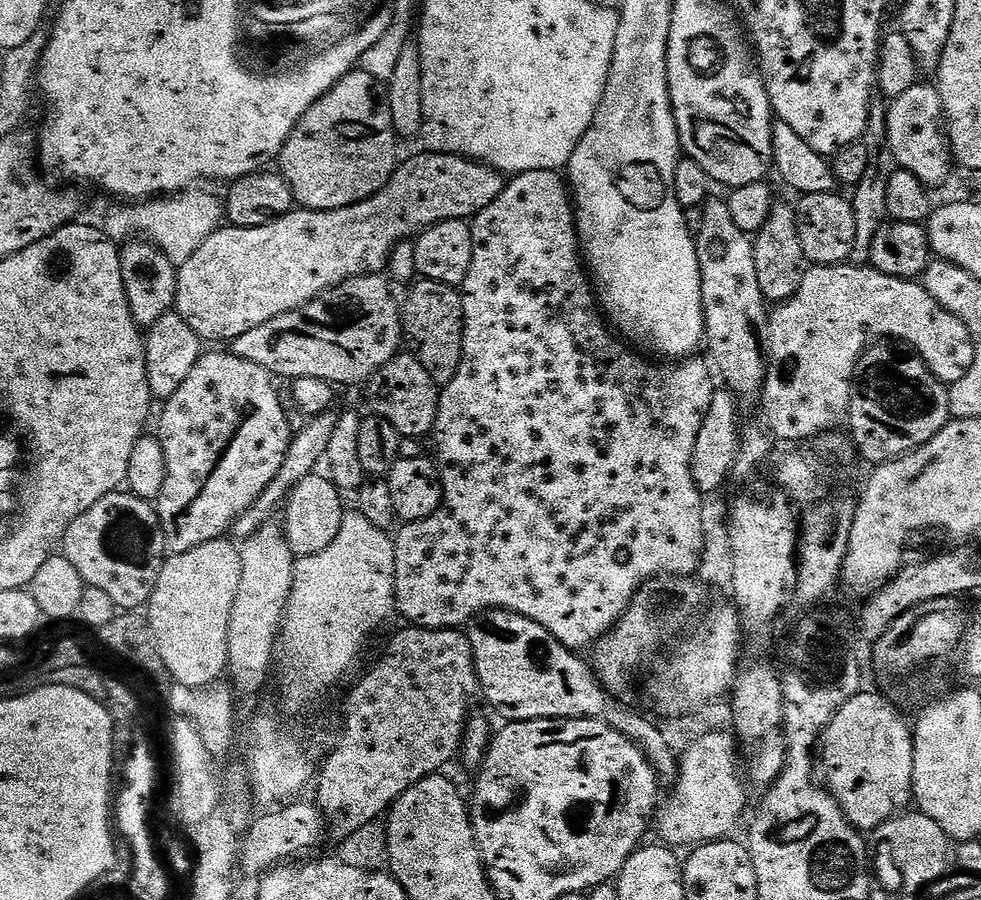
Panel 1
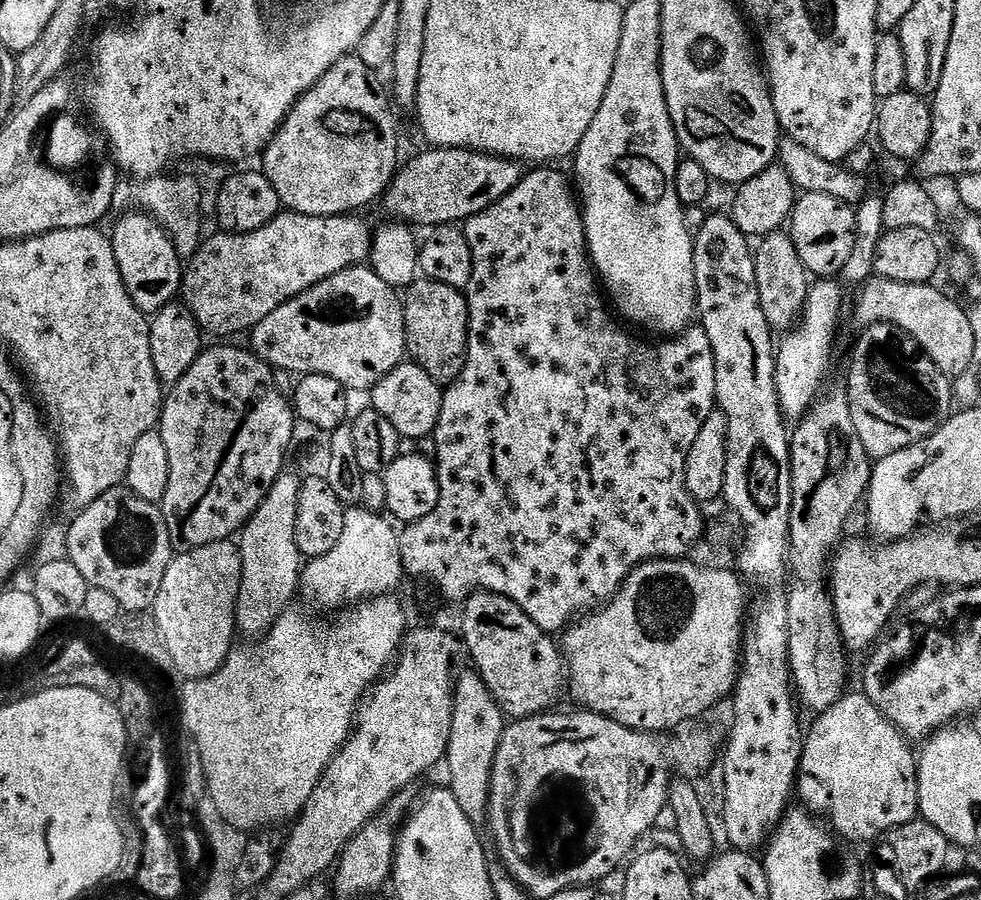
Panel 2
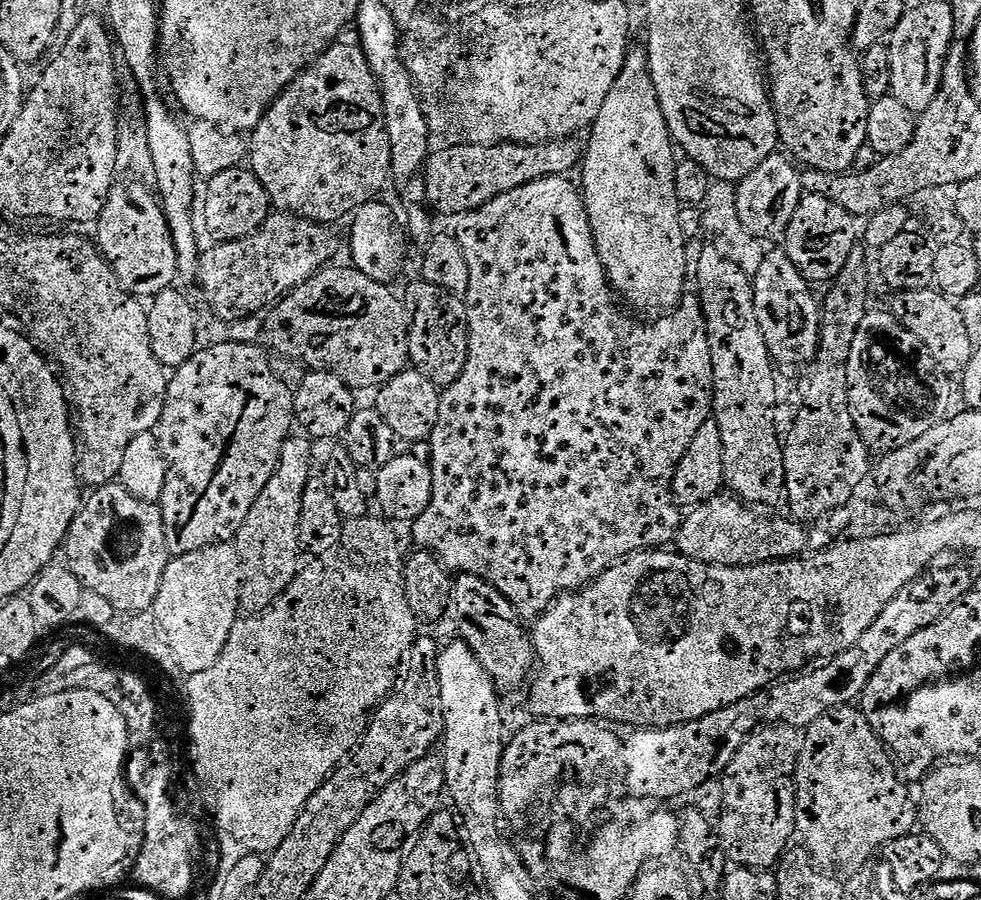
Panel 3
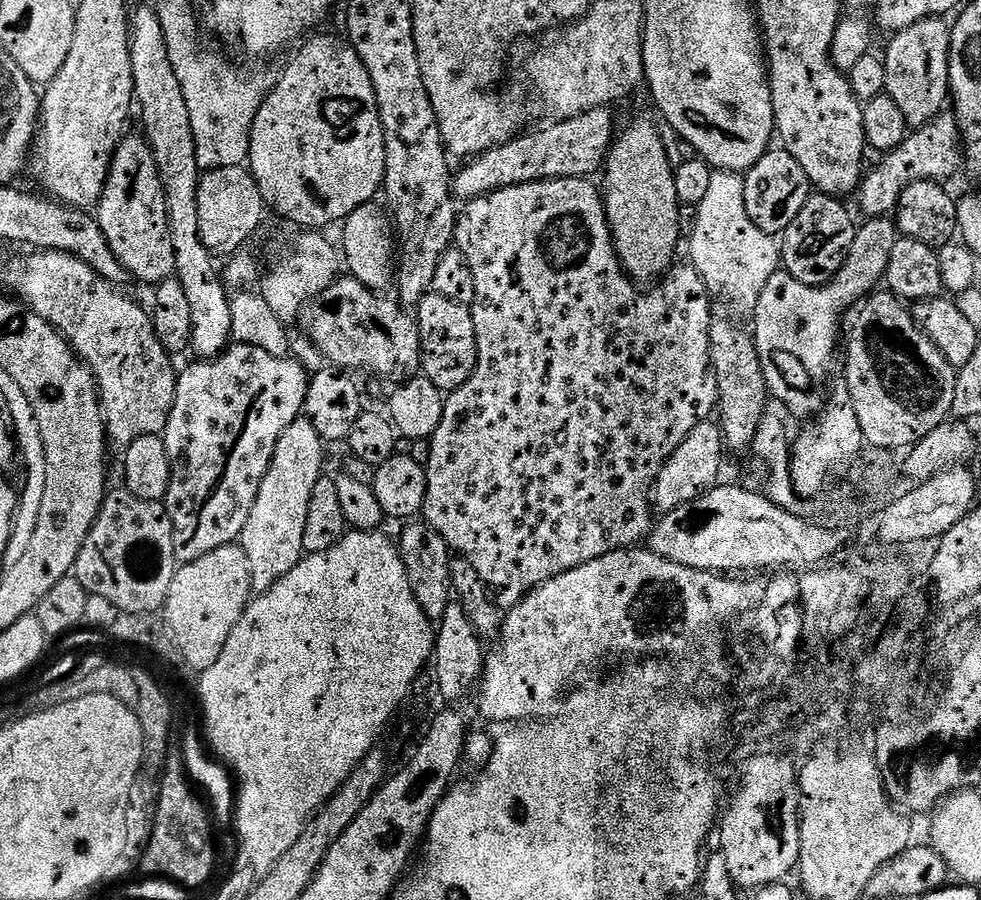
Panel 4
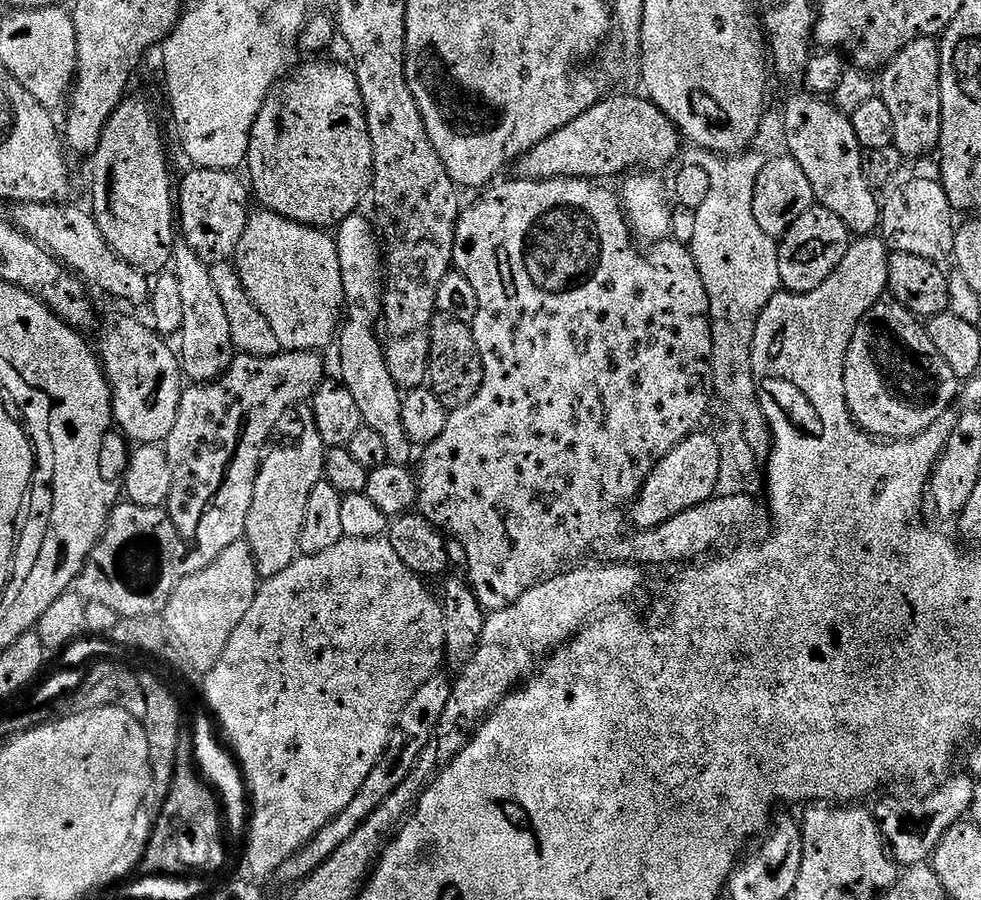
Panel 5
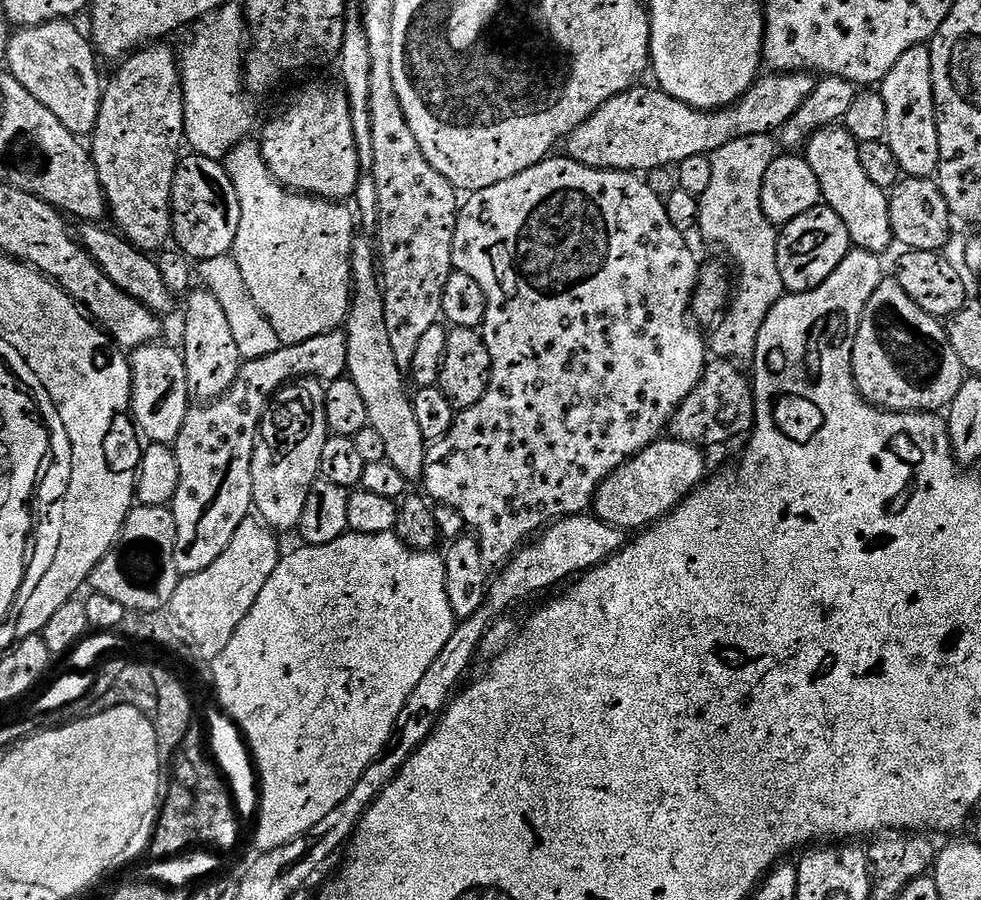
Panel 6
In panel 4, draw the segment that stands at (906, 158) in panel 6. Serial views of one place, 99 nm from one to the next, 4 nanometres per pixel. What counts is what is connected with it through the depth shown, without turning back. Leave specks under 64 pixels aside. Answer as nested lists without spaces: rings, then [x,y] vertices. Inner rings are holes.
[[[940,18],[914,22],[906,30],[895,33],[888,44],[888,53],[883,53],[884,69],[886,70],[885,93],[894,102],[894,106],[902,112],[902,118],[908,123],[909,129],[924,128],[934,117],[945,111],[950,100],[948,87],[948,55],[950,54],[950,28]]]

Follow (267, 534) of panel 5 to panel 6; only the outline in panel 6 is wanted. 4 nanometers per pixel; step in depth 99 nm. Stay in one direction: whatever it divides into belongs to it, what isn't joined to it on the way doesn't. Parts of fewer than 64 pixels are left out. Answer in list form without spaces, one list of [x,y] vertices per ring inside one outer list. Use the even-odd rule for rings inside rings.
[[[301,378],[284,385],[268,406],[268,413],[260,424],[256,452],[252,456],[252,503],[259,519],[273,530],[299,529],[306,498],[321,475],[320,463],[330,435],[325,404],[325,385],[315,378]]]

